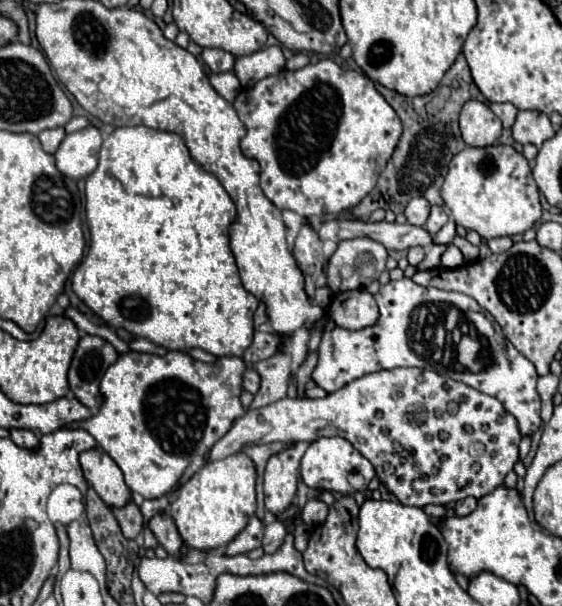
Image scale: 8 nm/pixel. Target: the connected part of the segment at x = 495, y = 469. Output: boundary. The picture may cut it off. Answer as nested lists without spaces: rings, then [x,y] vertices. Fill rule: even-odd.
[[[393,368],[393,370],[379,370],[379,372],[373,372],[373,374],[367,374],[363,378],[357,378],[353,380],[351,384],[347,384],[345,388],[333,392],[333,394],[327,394],[323,400],[317,400],[317,398],[283,398],[283,400],[277,400],[273,404],[267,404],[263,408],[257,408],[257,410],[247,410],[241,418],[237,418],[231,426],[231,430],[221,438],[217,440],[213,446],[211,446],[211,452],[209,452],[209,460],[223,460],[247,446],[253,446],[253,444],[269,444],[269,442],[315,442],[319,436],[343,436],[347,438],[349,442],[353,442],[353,446],[375,466],[375,472],[377,472],[377,478],[387,486],[389,492],[393,492],[397,496],[397,500],[401,504],[407,504],[407,506],[417,506],[417,508],[423,508],[427,504],[449,504],[449,502],[457,502],[457,500],[463,500],[467,496],[475,496],[475,498],[483,498],[485,494],[491,494],[495,490],[495,486],[503,484],[503,478],[507,472],[513,470],[513,464],[519,460],[519,442],[521,442],[521,434],[517,430],[517,420],[501,406],[501,402],[497,402],[497,398],[493,396],[487,396],[487,394],[481,394],[479,390],[473,390],[471,386],[465,386],[463,382],[455,382],[451,378],[445,378],[445,376],[439,376],[437,372],[431,372],[431,370],[421,370],[421,368]]]

